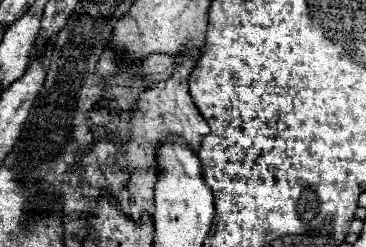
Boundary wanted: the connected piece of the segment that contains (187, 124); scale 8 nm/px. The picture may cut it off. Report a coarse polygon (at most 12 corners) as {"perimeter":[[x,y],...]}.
{"perimeter":[[199,52],[141,94],[131,114],[131,218],[153,216],[159,144],[199,150],[209,126],[187,88]]}

